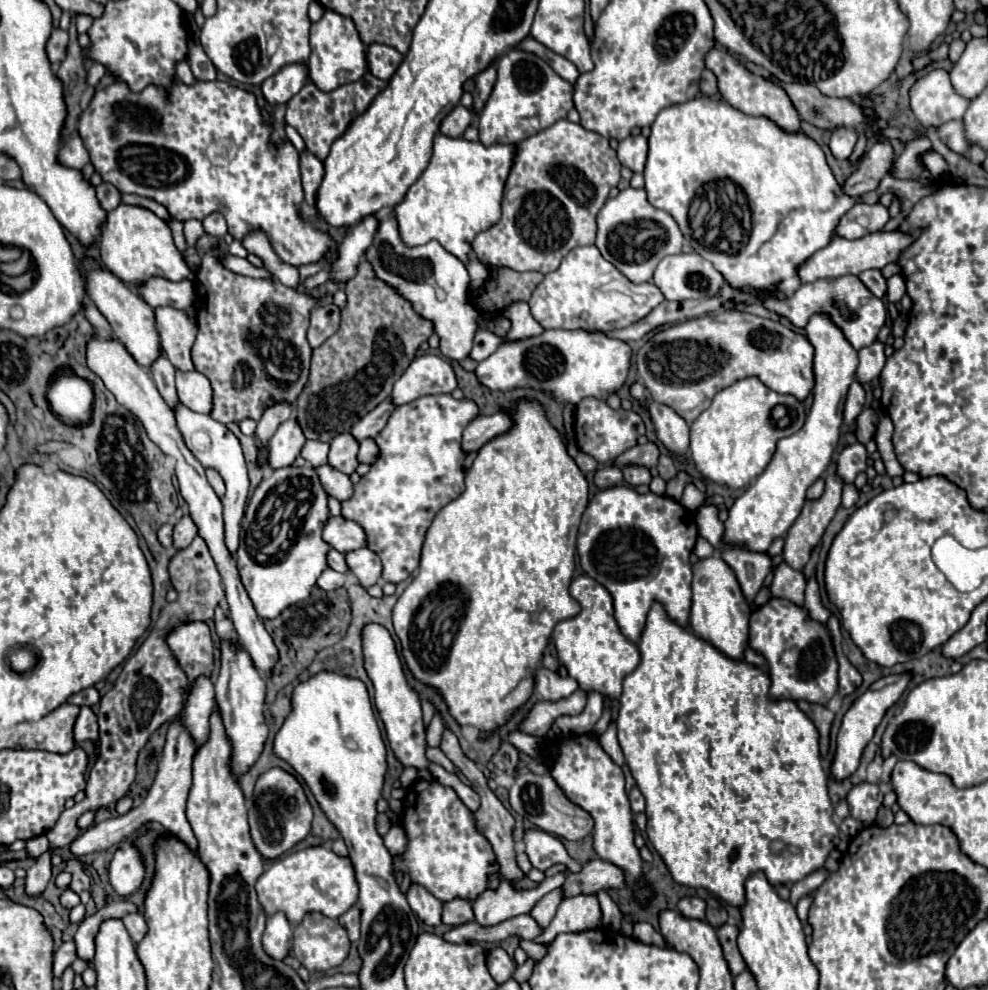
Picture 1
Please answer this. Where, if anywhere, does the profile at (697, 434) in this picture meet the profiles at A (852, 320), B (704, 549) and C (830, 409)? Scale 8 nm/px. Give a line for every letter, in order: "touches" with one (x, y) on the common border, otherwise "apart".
A: apart
B: apart
C: touches (775, 450)

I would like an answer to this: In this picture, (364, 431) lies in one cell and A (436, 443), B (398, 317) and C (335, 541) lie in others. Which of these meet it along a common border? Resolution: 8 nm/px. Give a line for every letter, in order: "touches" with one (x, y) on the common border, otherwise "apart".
A: touches (387, 422)
B: touches (370, 411)
C: apart

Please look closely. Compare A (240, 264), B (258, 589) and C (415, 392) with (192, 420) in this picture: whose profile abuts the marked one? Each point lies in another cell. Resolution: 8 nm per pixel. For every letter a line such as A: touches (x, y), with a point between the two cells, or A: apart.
A: apart
B: touches (241, 522)
C: apart

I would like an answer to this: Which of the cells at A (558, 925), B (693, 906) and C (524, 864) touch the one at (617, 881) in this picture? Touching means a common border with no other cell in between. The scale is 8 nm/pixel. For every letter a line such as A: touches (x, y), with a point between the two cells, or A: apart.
A: touches (580, 893)
B: apart
C: apart

